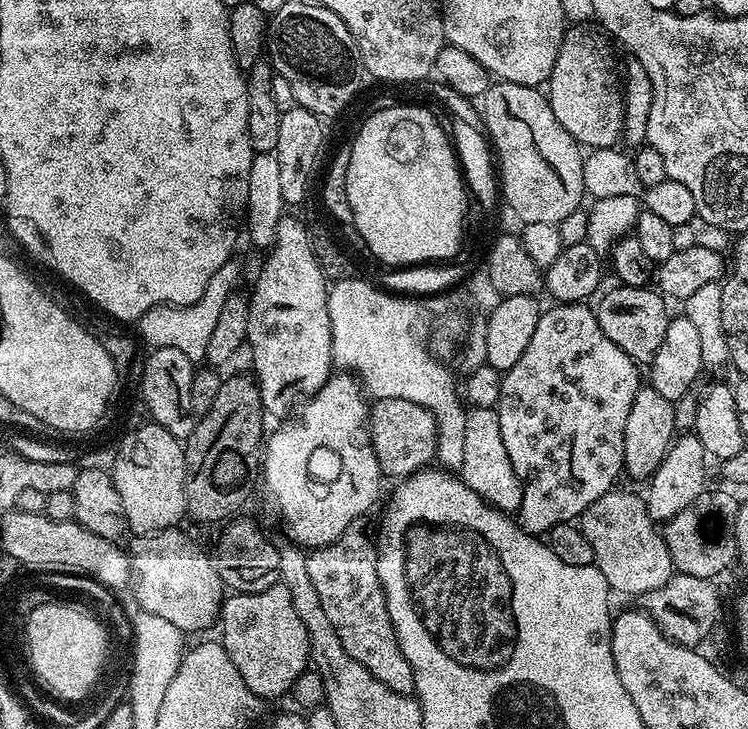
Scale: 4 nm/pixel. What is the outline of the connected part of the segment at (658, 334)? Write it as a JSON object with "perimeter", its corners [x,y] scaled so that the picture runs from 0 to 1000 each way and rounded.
{"perimeter":[[[824,392],[820,401],[810,401],[801,407],[802,418],[795,418],[794,422],[799,444],[805,447],[805,453],[810,453],[816,469],[837,480],[837,486],[842,486],[852,501],[870,499],[874,486],[880,486],[880,479],[885,476],[885,464],[890,464],[890,447],[896,438],[894,413],[881,399],[866,392]]]}

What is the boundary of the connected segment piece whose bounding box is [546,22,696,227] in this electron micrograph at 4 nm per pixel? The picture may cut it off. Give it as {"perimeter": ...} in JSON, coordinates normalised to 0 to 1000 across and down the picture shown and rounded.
{"perimeter":[[[786,30],[766,32],[754,45],[741,96],[730,111],[733,144],[741,151],[741,162],[746,162],[771,198],[799,203],[782,213],[782,265],[793,273],[832,267],[854,270],[861,265],[858,277],[865,289],[881,295],[900,311],[921,307],[930,296],[928,266],[912,250],[890,246],[861,261],[844,213],[813,203],[830,191],[834,178],[834,129],[826,99],[818,95],[818,77],[811,63],[797,60],[801,49],[805,49],[801,37]]]}

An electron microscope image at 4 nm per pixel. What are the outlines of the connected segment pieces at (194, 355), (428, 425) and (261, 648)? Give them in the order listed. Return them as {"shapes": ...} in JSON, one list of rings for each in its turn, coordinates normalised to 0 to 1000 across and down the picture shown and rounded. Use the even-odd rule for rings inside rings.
{"shapes":[[[[306,359],[297,365],[297,370],[286,376],[286,381],[281,381],[281,392],[275,392],[265,414],[242,422],[235,421],[234,417],[213,417],[209,422],[195,425],[195,431],[184,440],[189,464],[198,471],[199,479],[231,477],[243,480],[243,486],[249,486],[249,491],[259,497],[271,495],[275,475],[281,469],[281,458],[286,458],[286,447],[291,447],[291,431],[297,431],[297,420],[302,420],[302,409],[311,405],[314,395],[310,394],[320,384],[320,365],[316,364],[316,359]]],[[[537,546],[501,550],[495,560],[495,597],[505,639],[515,654],[551,653],[582,632],[586,613],[583,575],[575,562],[559,557],[559,551],[541,551]]],[[[370,800],[364,807],[348,813],[310,815],[297,830],[297,857],[299,874],[297,882],[302,897],[307,897],[307,908],[318,914],[318,925],[324,925],[324,936],[334,941],[341,955],[374,955],[389,951],[393,936],[413,915],[412,866],[398,848],[398,837],[393,837],[393,826],[388,820],[388,809],[380,807],[378,800]]]]}

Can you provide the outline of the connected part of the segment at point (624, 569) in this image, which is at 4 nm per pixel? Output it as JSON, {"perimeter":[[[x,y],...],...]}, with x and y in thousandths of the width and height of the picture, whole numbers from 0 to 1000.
{"perimeter":[[[820,672],[805,678],[773,709],[773,723],[783,733],[783,743],[791,746],[795,776],[805,782],[814,808],[834,818],[860,818],[869,809],[880,809],[901,787],[896,754],[888,742],[888,731],[878,715],[869,711],[860,679]]]}

